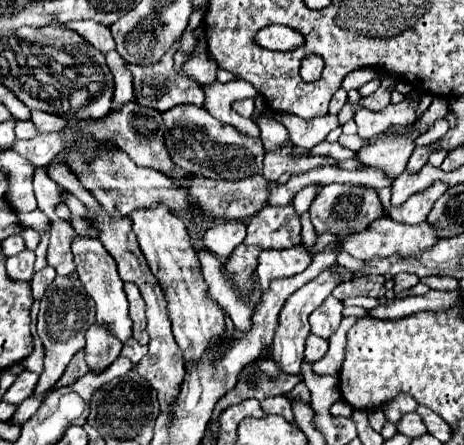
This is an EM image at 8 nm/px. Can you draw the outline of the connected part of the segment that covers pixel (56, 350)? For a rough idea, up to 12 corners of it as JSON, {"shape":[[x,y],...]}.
{"shape":[[57,276],[41,298],[37,334],[45,394],[85,346],[95,304],[77,278]]}

